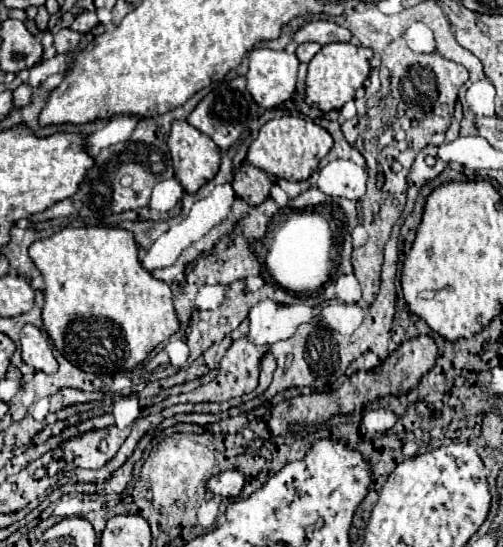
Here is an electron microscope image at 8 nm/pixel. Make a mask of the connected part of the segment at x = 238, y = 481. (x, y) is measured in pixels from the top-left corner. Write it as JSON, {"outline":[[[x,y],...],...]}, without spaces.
{"outline":[[[236,469],[224,471],[220,475],[214,475],[208,483],[206,483],[208,491],[214,495],[220,495],[222,499],[226,497],[238,497],[242,487],[244,487],[244,475]]]}

